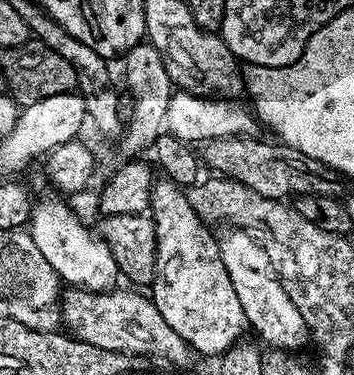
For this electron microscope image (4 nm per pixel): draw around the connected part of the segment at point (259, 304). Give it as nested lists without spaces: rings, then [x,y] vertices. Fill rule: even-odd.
[[[230,228],[225,232],[226,235],[218,238],[218,251],[224,260],[224,268],[228,268],[232,288],[236,288],[236,297],[244,308],[247,327],[251,331],[255,330],[266,341],[267,347],[291,352],[301,351],[301,346],[308,342],[304,316],[300,316],[296,304],[292,304],[288,292],[284,292],[284,284],[274,271],[265,246],[249,230]]]

